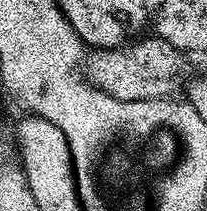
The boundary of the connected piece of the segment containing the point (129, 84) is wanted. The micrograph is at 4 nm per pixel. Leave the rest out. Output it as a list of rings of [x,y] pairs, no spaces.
[[[149,36],[135,40],[129,47],[93,50],[84,61],[86,80],[121,101],[157,101],[177,94],[174,92],[178,88],[179,92],[191,76],[187,54],[172,47],[163,37]]]

